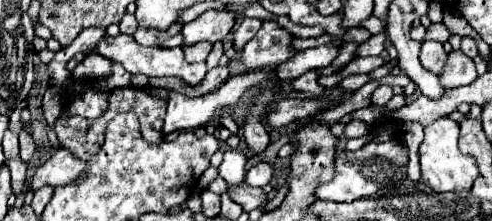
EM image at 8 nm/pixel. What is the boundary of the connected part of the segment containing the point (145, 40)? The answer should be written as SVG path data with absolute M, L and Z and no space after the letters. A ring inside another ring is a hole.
M177 22L175 26L171 26L171 30L165 30L165 32L137 28L137 32L135 32L133 36L135 36L135 38L137 38L137 42L139 42L139 44L143 44L143 46L159 46L167 36L173 36L173 34L181 32L181 28L183 28L183 24L179 24L179 22Z

